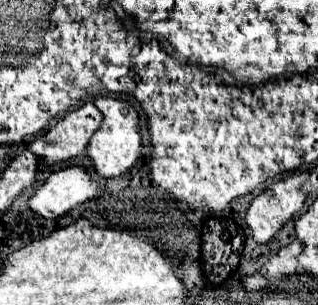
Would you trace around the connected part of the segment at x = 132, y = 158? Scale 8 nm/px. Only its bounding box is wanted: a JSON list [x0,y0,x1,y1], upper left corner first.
[87,98,141,178]

